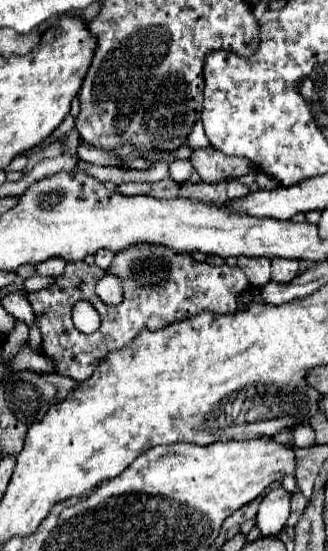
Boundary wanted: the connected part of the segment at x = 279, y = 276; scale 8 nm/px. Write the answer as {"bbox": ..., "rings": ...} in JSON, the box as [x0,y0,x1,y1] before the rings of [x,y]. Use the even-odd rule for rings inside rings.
{"bbox":[272,260,298,282],"rings":[[[272,260],[272,280],[274,282],[290,282],[298,274],[298,260]]]}

